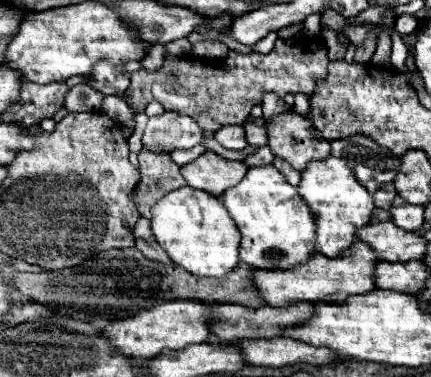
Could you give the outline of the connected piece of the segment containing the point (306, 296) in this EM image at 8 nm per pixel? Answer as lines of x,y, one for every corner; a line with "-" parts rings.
354,242
336,258
328,258
320,252
312,252
310,260
288,270
256,270
254,284
260,292
260,298
270,306
288,306
292,302
344,302
352,294
372,292
374,286
374,268
376,254
368,244

